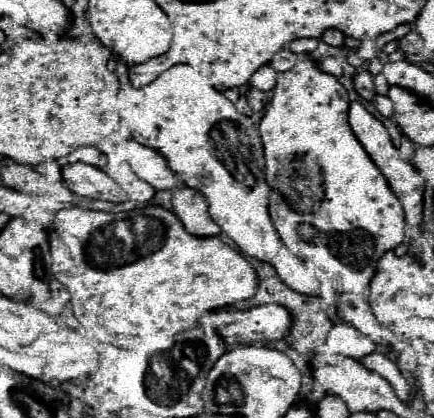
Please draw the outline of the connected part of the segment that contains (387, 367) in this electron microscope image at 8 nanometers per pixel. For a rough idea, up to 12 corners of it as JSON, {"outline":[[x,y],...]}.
{"outline":[[371,352],[361,358],[393,386],[401,402],[409,400],[405,380],[393,360]]}

